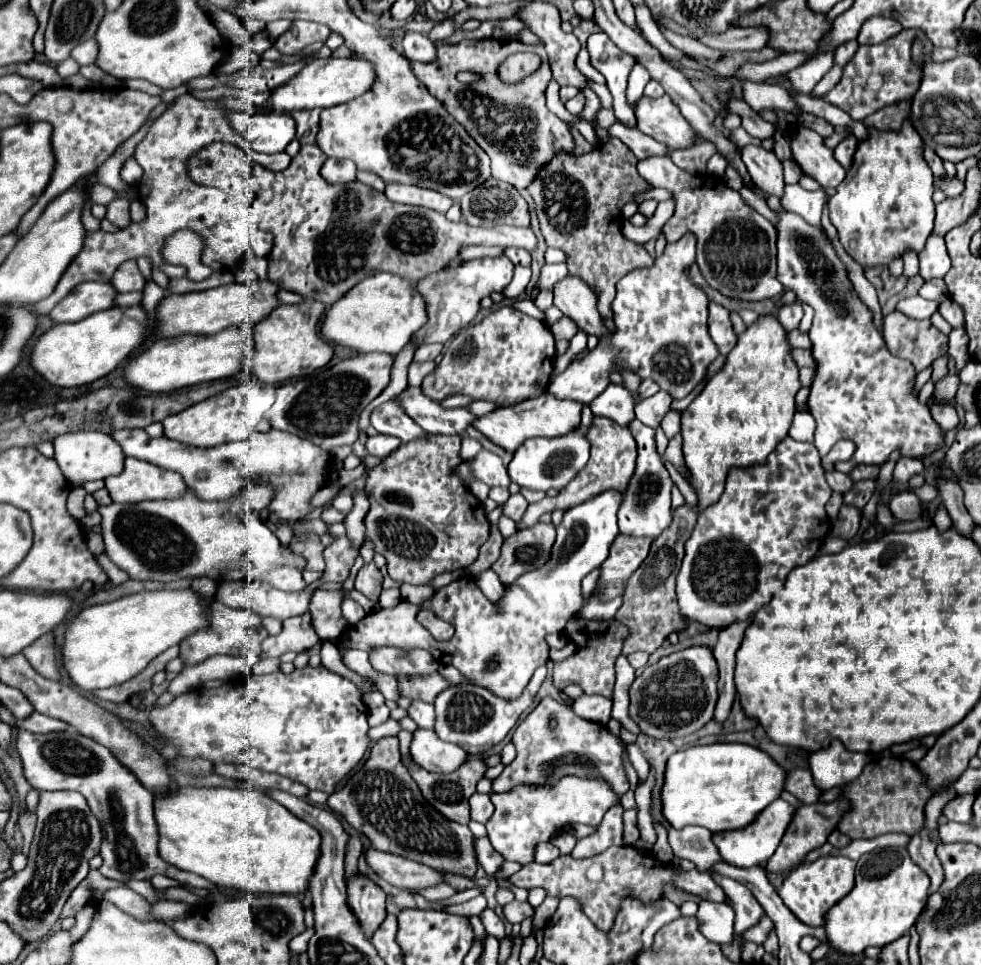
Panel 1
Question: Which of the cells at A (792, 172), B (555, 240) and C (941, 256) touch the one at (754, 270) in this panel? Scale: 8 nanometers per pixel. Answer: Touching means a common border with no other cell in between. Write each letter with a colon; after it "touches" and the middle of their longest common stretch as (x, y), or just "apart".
A: apart
B: touches (642, 176)
C: apart

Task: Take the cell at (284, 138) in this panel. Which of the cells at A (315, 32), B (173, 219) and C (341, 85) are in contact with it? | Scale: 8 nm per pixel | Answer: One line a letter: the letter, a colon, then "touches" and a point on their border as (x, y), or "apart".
A: apart
B: touches (251, 147)
C: touches (278, 112)

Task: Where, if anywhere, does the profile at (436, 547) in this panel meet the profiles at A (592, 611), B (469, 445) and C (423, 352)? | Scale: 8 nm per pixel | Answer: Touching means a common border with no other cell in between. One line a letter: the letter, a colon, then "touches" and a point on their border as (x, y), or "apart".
A: apart
B: touches (459, 451)
C: apart

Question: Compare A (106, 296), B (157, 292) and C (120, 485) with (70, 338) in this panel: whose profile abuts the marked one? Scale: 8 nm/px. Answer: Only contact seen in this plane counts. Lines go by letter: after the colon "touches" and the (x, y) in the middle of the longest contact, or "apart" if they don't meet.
A: touches (85, 317)
B: touches (144, 308)
C: apart

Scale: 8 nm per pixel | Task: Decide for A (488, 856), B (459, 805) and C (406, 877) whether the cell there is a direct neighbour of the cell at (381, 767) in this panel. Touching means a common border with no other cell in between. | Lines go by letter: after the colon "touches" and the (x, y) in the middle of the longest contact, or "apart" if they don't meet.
A: touches (474, 851)
B: touches (421, 789)
C: touches (404, 856)

